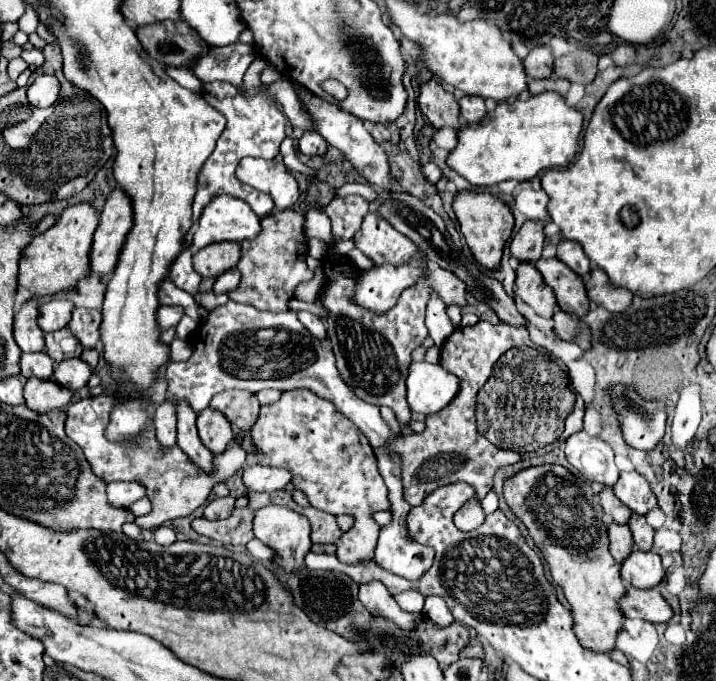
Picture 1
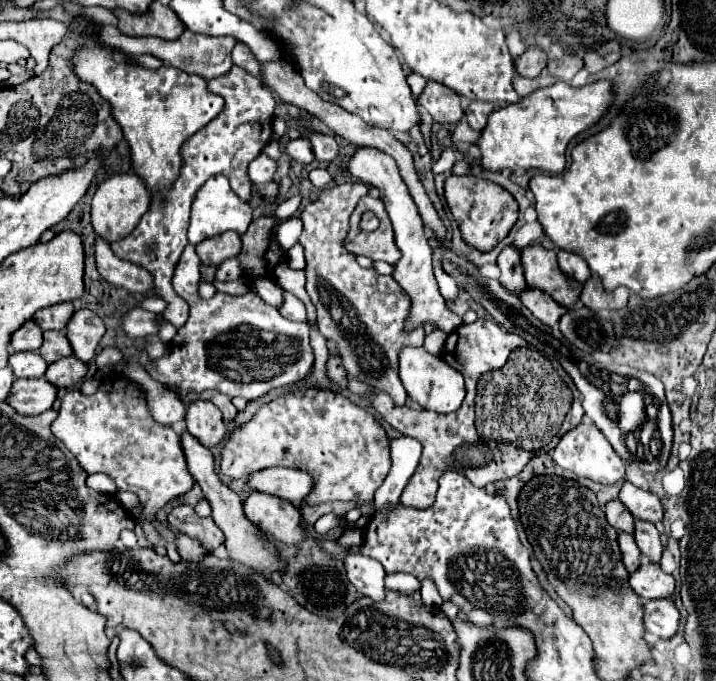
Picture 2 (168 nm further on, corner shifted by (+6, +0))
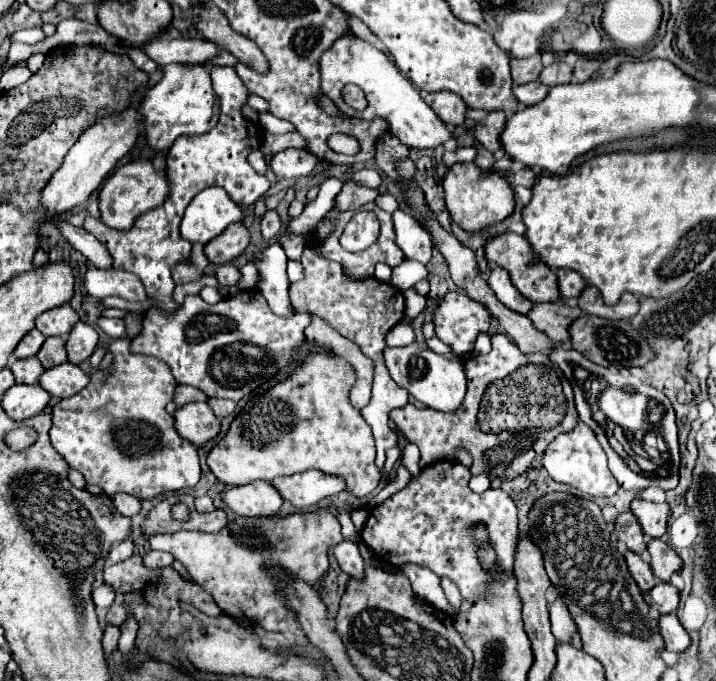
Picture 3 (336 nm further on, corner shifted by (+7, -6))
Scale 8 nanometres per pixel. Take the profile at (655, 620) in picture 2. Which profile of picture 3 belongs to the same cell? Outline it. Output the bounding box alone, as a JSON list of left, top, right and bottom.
[658,613,690,653]

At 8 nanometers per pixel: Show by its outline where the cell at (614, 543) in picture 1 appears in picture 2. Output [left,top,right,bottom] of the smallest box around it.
[619,533,641,571]

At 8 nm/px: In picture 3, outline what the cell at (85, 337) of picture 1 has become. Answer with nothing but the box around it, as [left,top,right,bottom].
[66,321,98,365]

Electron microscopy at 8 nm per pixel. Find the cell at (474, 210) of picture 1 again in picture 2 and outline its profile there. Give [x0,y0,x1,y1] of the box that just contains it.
[445,175,519,251]

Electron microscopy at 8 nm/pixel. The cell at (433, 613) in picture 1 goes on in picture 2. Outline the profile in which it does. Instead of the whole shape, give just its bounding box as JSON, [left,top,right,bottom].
[421,579,443,607]

